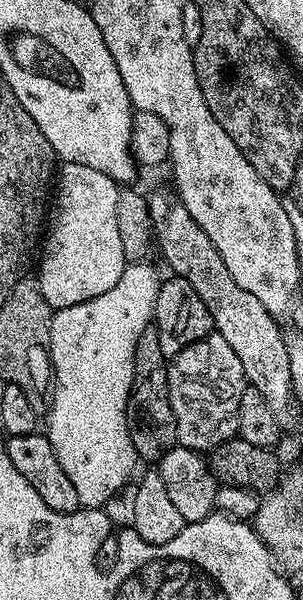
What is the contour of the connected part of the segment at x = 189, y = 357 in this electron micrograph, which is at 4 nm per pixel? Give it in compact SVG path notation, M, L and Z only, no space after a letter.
M215 332L207 334L202 340L190 344L190 348L182 348L182 352L174 355L168 364L168 395L170 408L174 408L177 443L191 450L210 452L214 447L237 437L238 404L242 400L245 385L242 360L238 360L234 348L226 344L221 334Z

